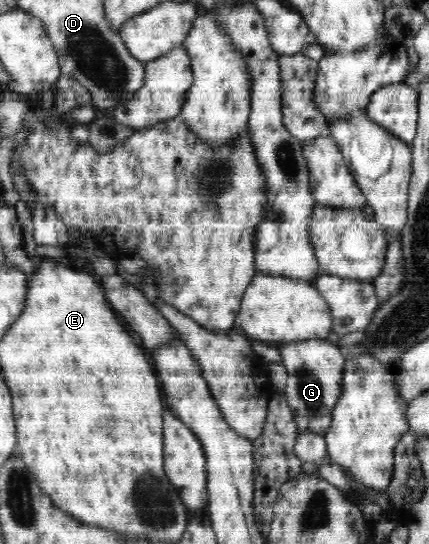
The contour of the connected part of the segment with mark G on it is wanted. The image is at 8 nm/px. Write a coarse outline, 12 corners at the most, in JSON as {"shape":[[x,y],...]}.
{"shape":[[328,339],[277,346],[298,434],[328,432],[345,359]]}

